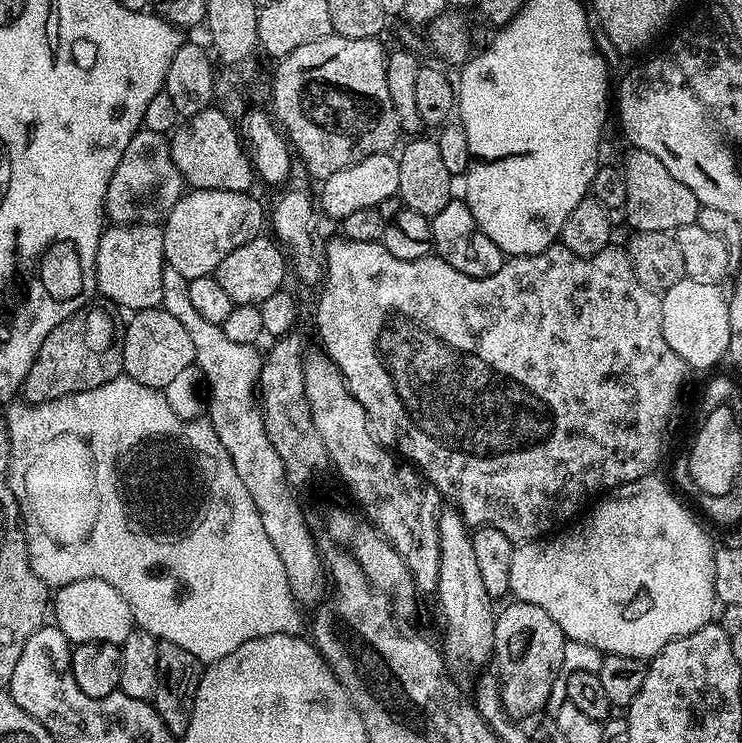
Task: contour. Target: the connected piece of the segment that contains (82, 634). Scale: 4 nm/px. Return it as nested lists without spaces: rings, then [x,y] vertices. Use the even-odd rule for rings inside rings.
[[[86,578],[78,582],[70,582],[66,586],[55,589],[54,616],[55,627],[66,634],[73,645],[86,642],[102,642],[103,644],[123,645],[124,639],[134,631],[130,606],[126,606],[126,598],[110,586],[110,582],[98,578]]]

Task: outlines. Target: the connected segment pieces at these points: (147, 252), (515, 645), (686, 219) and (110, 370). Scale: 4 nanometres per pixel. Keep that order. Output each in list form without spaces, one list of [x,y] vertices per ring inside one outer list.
[[[117,224],[105,227],[100,233],[96,287],[105,301],[132,312],[161,307],[165,267],[164,233],[160,224]]]
[[[518,599],[511,603],[505,603],[505,608],[496,612],[491,655],[494,660],[496,656],[496,668],[500,671],[498,683],[504,711],[516,718],[528,718],[548,708],[554,682],[561,679],[564,672],[562,650],[566,637],[558,622],[554,622],[542,606]]]
[[[631,149],[629,153],[622,167],[626,178],[627,196],[624,218],[627,218],[630,228],[638,232],[674,232],[682,226],[695,224],[702,207],[699,196],[685,183],[674,178],[654,154],[640,149]]]
[[[89,302],[66,318],[42,342],[22,385],[22,396],[29,404],[45,404],[70,394],[94,390],[121,375],[124,366],[124,324],[116,317],[117,309],[108,302]]]

